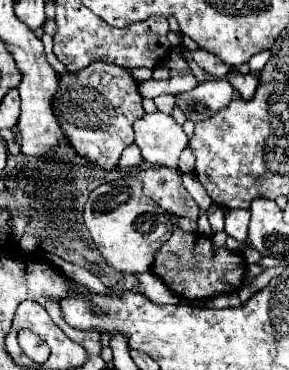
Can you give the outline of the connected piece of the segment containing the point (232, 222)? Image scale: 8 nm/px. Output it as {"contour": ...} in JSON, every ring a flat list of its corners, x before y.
{"contour":[[226,210,226,234,234,236,236,240,246,240,248,234,248,220,250,212,248,210]]}

